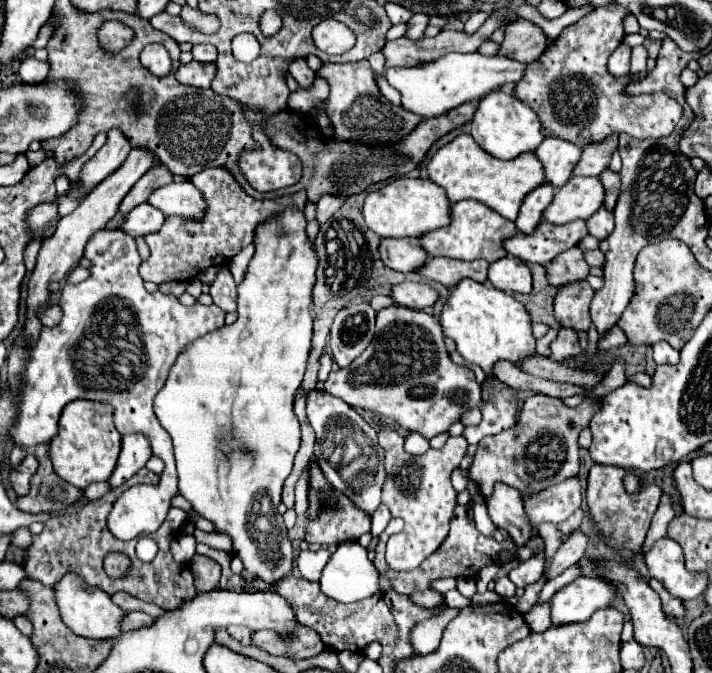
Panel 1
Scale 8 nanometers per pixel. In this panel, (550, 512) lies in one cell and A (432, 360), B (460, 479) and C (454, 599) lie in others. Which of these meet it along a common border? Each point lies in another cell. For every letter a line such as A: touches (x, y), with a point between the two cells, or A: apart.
A: apart
B: apart
C: apart

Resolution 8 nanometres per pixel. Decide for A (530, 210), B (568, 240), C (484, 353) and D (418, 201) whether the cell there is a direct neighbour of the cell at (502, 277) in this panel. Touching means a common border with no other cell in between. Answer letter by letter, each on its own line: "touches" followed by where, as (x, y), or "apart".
A: apart
B: touches (517, 257)
C: touches (499, 289)
D: apart

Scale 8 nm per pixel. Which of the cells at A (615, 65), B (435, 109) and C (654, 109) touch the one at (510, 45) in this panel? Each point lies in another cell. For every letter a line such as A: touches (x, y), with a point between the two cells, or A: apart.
A: apart
B: touches (512, 58)
C: touches (539, 56)

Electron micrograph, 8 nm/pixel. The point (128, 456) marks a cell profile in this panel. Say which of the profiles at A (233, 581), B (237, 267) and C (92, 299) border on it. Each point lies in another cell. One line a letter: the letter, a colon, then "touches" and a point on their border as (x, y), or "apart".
A: apart
B: apart
C: touches (145, 437)

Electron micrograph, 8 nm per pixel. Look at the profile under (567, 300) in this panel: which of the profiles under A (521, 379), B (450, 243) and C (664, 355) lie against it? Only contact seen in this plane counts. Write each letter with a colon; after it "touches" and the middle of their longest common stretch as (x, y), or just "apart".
A: apart
B: apart
C: apart

